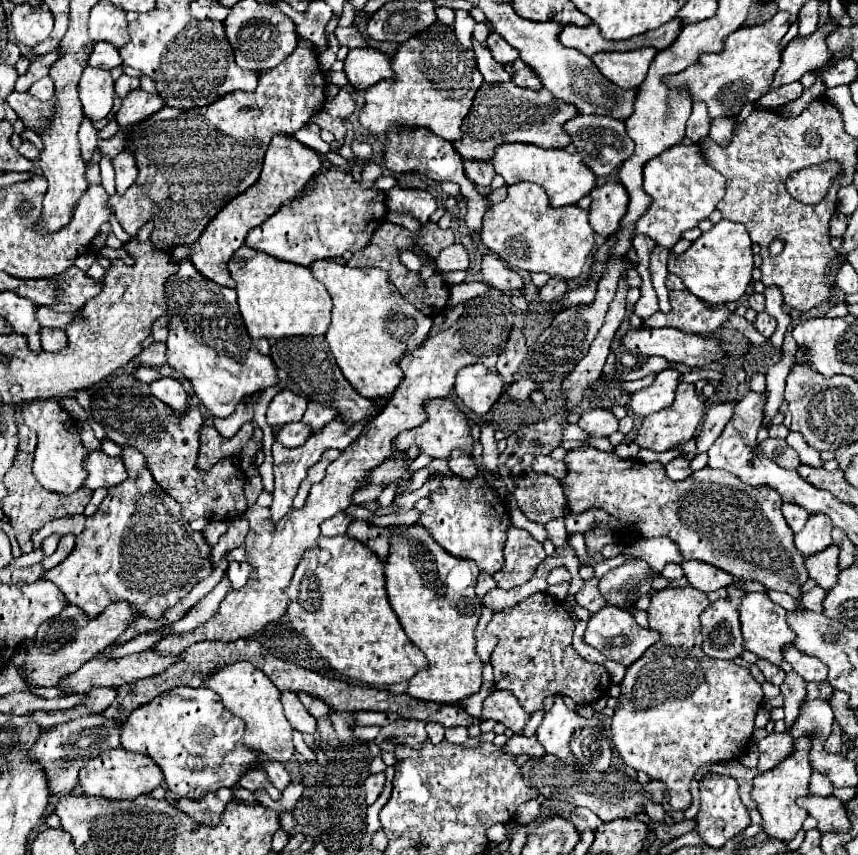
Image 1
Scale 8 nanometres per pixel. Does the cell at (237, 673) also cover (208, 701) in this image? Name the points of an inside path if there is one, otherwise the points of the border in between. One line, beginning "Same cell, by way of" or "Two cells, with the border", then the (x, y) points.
Two cells, with the border (203, 686), (217, 693), (223, 705), (237, 717), (243, 719), (246, 725), (244, 736), (246, 746), (260, 751), (266, 757)

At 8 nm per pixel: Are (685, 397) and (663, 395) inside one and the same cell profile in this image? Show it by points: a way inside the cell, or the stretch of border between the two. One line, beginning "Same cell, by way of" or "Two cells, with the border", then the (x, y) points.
Two cells, with the border (644, 418), (647, 417), (647, 415), (664, 411), (667, 407), (673, 405), (674, 396), (678, 384), (680, 383)

